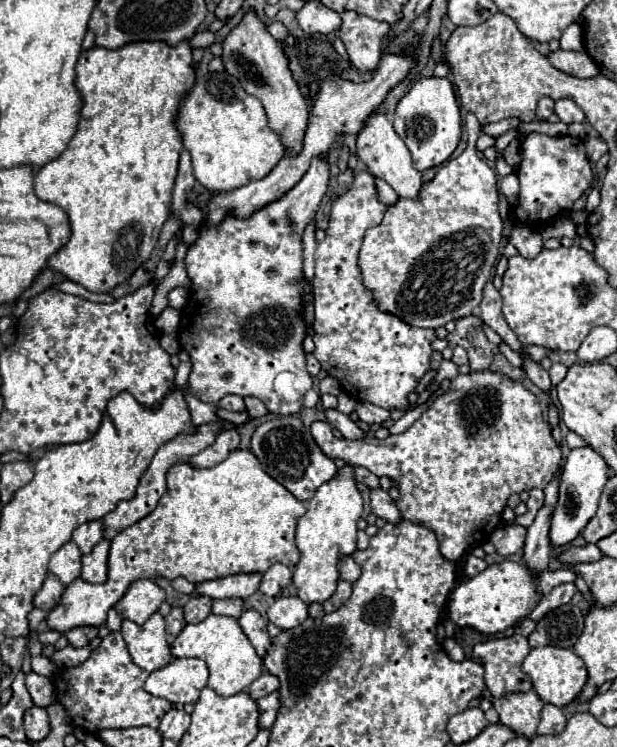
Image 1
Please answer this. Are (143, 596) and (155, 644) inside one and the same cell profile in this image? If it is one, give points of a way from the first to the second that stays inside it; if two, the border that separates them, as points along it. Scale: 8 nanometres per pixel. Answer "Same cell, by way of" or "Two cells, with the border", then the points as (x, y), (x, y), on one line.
Two cells, with the border (123, 619), (132, 620), (132, 622), (142, 625), (146, 623), (146, 620), (148, 620), (148, 618), (150, 618), (152, 614), (158, 612)

